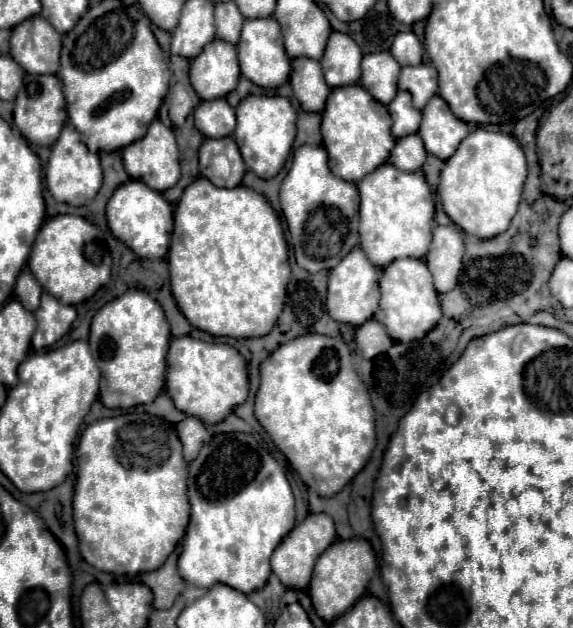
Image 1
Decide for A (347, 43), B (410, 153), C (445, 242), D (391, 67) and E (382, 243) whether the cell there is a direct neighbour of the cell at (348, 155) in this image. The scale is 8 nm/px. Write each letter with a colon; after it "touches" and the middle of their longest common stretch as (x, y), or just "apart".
A: touches (345, 85)
B: touches (392, 149)
C: apart
D: touches (371, 94)
E: touches (372, 171)

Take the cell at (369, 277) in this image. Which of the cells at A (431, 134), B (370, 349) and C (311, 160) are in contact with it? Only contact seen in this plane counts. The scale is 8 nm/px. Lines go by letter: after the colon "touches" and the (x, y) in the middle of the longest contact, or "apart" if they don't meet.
A: apart
B: touches (364, 321)
C: touches (344, 257)

